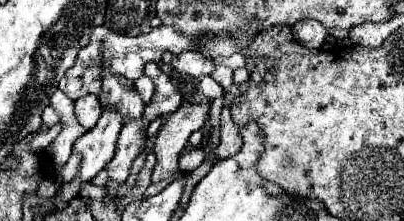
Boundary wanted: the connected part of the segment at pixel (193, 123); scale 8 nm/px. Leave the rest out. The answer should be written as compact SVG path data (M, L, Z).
M201 99L197 103L181 105L175 113L169 115L165 125L159 129L155 137L155 155L157 165L153 171L153 183L161 183L167 177L181 179L183 173L177 167L179 155L185 149L189 135L203 127L209 113L209 99Z

